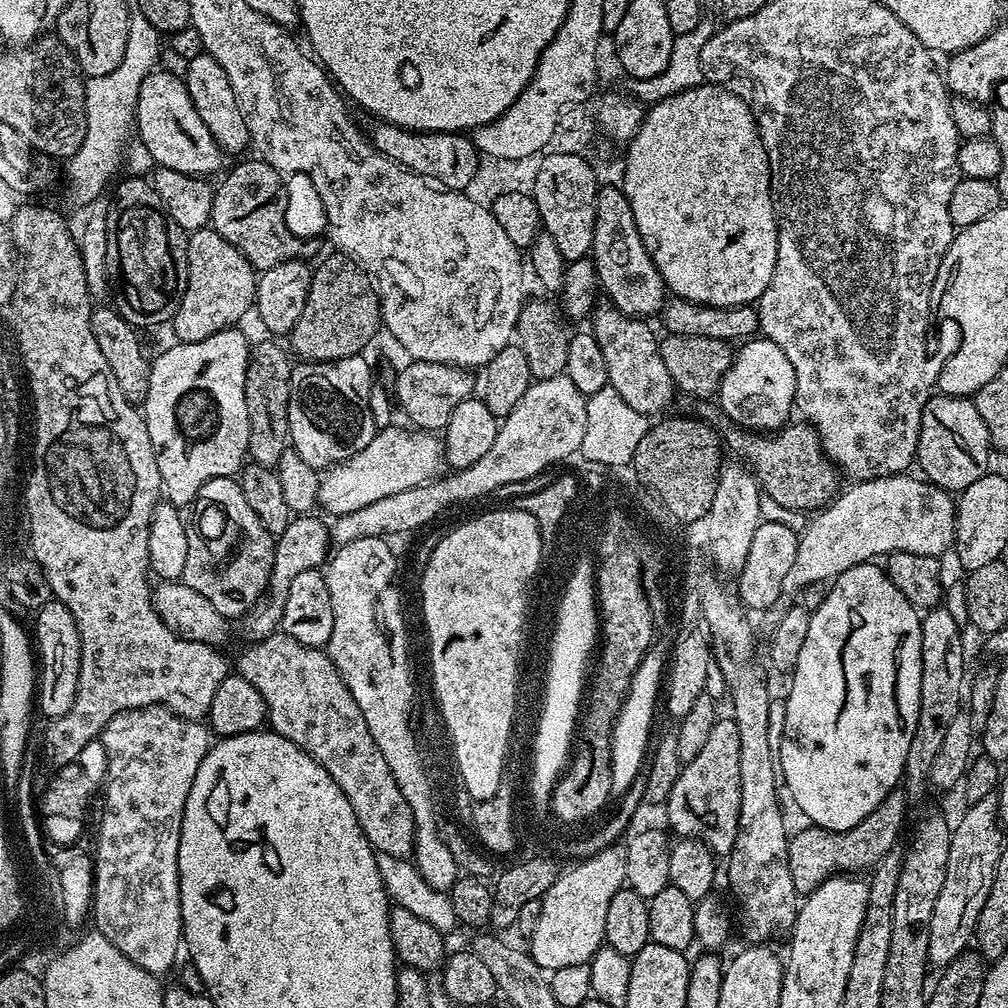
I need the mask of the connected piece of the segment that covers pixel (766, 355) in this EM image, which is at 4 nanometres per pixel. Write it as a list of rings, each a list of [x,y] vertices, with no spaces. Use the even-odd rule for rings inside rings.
[[[763,338],[743,341],[735,349],[732,365],[720,379],[720,408],[733,420],[733,425],[757,434],[767,434],[789,423],[796,403],[796,375],[790,358],[779,346]]]

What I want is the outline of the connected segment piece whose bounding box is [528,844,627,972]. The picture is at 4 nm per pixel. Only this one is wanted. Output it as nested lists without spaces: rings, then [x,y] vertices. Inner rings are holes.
[[[612,845],[575,864],[568,872],[563,871],[541,898],[538,924],[528,938],[528,953],[546,972],[591,961],[605,941],[610,900],[627,883],[625,845]]]

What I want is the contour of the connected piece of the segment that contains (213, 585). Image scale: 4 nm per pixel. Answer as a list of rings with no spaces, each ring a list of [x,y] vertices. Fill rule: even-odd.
[[[230,476],[210,478],[210,482],[198,490],[190,511],[192,520],[190,516],[182,582],[198,590],[198,594],[202,594],[202,598],[206,598],[210,606],[225,618],[247,616],[267,593],[276,549],[274,537],[262,522],[258,522],[258,514],[250,510],[239,479]]]

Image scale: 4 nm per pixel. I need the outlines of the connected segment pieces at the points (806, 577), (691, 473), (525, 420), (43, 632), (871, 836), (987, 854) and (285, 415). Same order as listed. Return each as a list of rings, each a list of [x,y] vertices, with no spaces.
[[[901,474],[857,481],[821,509],[801,533],[798,554],[782,582],[779,598],[759,615],[759,622],[756,622],[759,633],[761,630],[764,637],[771,637],[787,611],[797,605],[804,588],[813,582],[835,581],[856,565],[894,552],[937,558],[943,557],[946,551],[949,553],[956,540],[955,499],[927,479],[918,478]]]
[[[664,420],[661,424],[653,423],[645,437],[638,443],[638,448],[634,452],[630,465],[634,476],[644,476],[664,500],[668,500],[668,508],[676,512],[676,516],[684,516],[684,520],[691,520],[697,516],[703,521],[709,515],[711,504],[714,502],[715,488],[718,486],[722,459],[720,460],[720,440],[716,437],[716,432],[708,424],[703,424],[700,420]]]
[[[567,374],[535,381],[526,390],[526,394],[522,394],[522,402],[518,402],[518,406],[514,406],[514,410],[510,410],[510,414],[499,421],[494,446],[490,446],[490,450],[486,450],[486,454],[482,454],[482,458],[478,458],[478,462],[474,462],[468,468],[449,471],[449,476],[444,474],[439,478],[432,478],[414,486],[410,490],[390,494],[390,498],[378,498],[378,502],[370,502],[370,506],[362,506],[362,510],[354,510],[350,514],[335,517],[330,524],[331,543],[339,546],[354,542],[358,538],[370,538],[371,536],[393,538],[392,536],[398,535],[399,532],[417,531],[416,533],[419,533],[421,530],[427,529],[433,518],[450,507],[467,505],[467,500],[480,500],[483,496],[488,496],[491,492],[506,487],[507,484],[528,480],[531,476],[546,471],[551,464],[556,464],[559,460],[566,459],[567,456],[576,456],[579,453],[589,417],[586,397],[575,388],[574,382],[570,382]]]
[[[51,598],[43,606],[34,612],[36,618],[36,644],[40,647],[38,652],[38,708],[49,721],[64,716],[74,706],[74,698],[78,694],[78,670],[80,669],[80,635],[78,634],[78,622],[74,614],[64,603],[58,599]]]
[[[900,788],[891,791],[862,822],[848,831],[834,832],[811,825],[792,834],[788,841],[787,865],[790,866],[797,895],[812,893],[831,876],[869,871],[893,851],[904,826],[908,806],[903,791]]]
[[[995,795],[968,804],[965,809],[964,817],[952,828],[946,882],[942,882],[942,890],[938,893],[938,902],[934,902],[934,914],[930,918],[928,963],[936,970],[954,962],[954,958],[973,943],[978,914],[982,914],[982,906],[986,906],[986,898],[994,882],[994,870],[998,866],[1000,852],[1006,846],[1006,840],[1000,833],[1002,828]]]
[[[264,338],[260,345],[255,345],[254,355],[249,359],[246,370],[246,406],[248,407],[248,425],[252,433],[248,439],[248,456],[251,463],[261,464],[270,469],[275,469],[285,449],[289,447],[289,386],[292,381],[293,363],[291,355],[278,344],[275,339]]]

